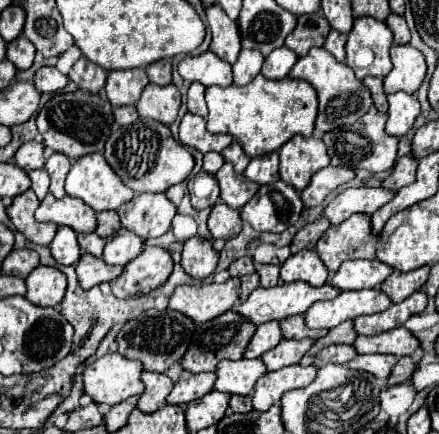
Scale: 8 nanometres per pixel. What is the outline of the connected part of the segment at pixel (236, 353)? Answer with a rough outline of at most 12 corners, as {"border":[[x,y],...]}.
{"border":[[236,312],[198,324],[180,364],[214,372],[240,360],[256,326]]}

